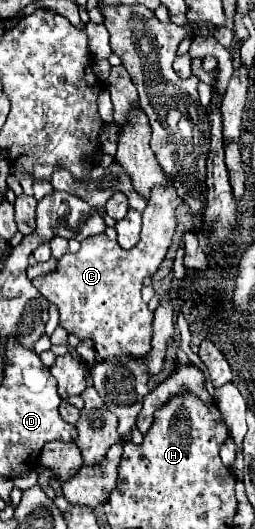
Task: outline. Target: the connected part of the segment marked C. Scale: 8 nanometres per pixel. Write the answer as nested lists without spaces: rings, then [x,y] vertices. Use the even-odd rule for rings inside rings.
[[[166,179],[166,185],[152,189],[148,207],[142,213],[144,225],[140,243],[134,249],[124,251],[116,245],[116,241],[110,241],[106,233],[100,233],[82,241],[78,253],[66,253],[58,259],[54,271],[32,279],[34,287],[58,307],[60,325],[78,339],[92,339],[102,359],[122,353],[130,357],[144,357],[152,349],[150,339],[154,313],[142,301],[140,289],[142,279],[158,271],[172,243],[178,225],[174,207],[176,199],[178,195],[172,179]]]

